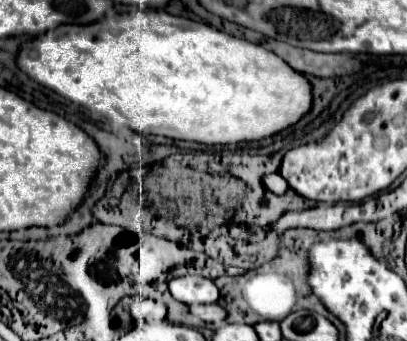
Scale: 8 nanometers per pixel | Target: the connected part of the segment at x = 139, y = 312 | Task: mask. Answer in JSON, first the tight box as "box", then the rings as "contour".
{"box":[130,300,167,325],"contour":[[[152,300],[135,301],[130,306],[130,315],[134,325],[139,323],[152,325],[153,322],[159,323],[166,319],[167,308],[163,303]]]}

